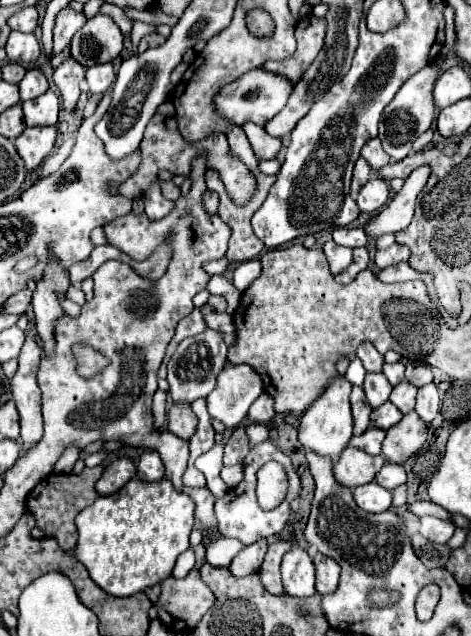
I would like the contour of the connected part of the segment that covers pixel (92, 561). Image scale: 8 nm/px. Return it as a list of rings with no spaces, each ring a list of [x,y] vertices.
[[[134,477],[120,491],[98,497],[90,507],[80,511],[76,527],[80,537],[74,555],[88,569],[92,581],[114,597],[128,597],[160,583],[172,573],[176,557],[188,549],[188,535],[194,527],[194,501],[178,491],[168,479],[146,483]]]

